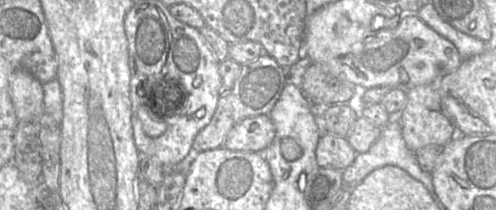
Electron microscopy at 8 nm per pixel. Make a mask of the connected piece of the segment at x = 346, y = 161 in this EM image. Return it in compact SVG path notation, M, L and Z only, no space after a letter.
M324 132L317 144L316 159L319 167L345 170L355 160L357 152L347 137Z

